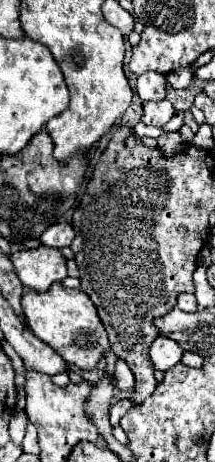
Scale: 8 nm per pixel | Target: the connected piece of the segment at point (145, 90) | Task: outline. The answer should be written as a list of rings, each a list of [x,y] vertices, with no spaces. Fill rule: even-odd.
[[[143,73],[137,79],[137,95],[141,101],[159,101],[165,97],[165,79],[159,73]]]

